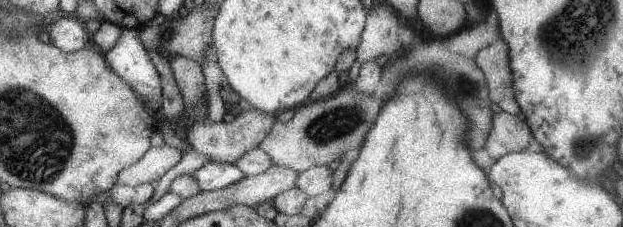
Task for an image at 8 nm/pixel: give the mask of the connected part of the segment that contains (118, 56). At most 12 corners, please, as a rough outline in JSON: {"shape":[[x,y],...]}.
{"shape":[[122,28],[103,54],[145,112],[161,106],[161,81],[138,29]]}

